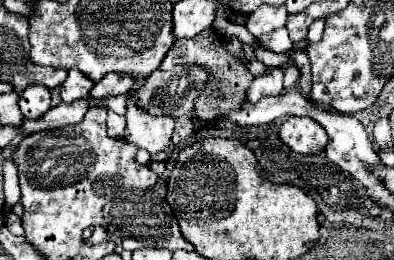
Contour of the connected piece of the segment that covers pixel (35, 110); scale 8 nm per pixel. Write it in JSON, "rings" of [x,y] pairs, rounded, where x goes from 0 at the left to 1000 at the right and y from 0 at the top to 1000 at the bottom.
{"rings":[[[99,327],[69,335],[69,350],[58,350],[58,365],[48,365],[48,419],[53,419],[58,450],[99,458],[114,427],[129,419],[129,358],[124,358],[124,342],[99,335]]]}

